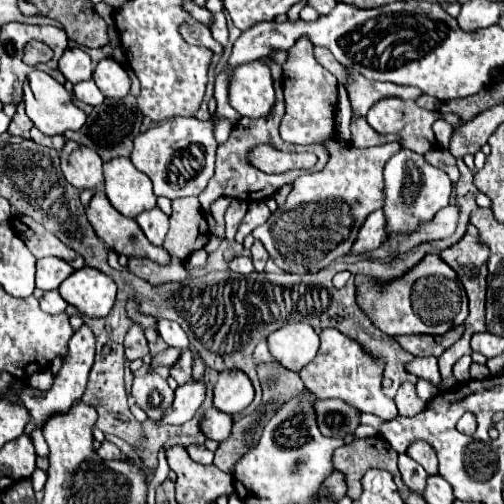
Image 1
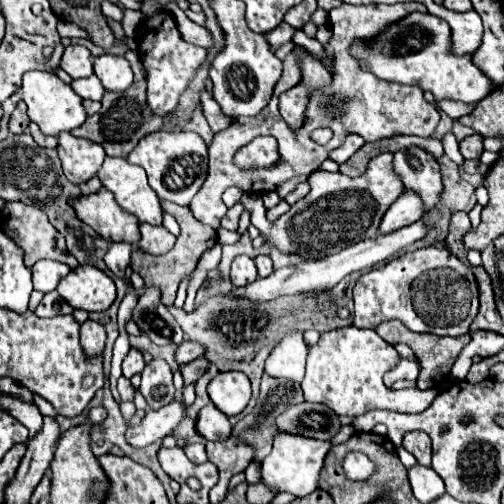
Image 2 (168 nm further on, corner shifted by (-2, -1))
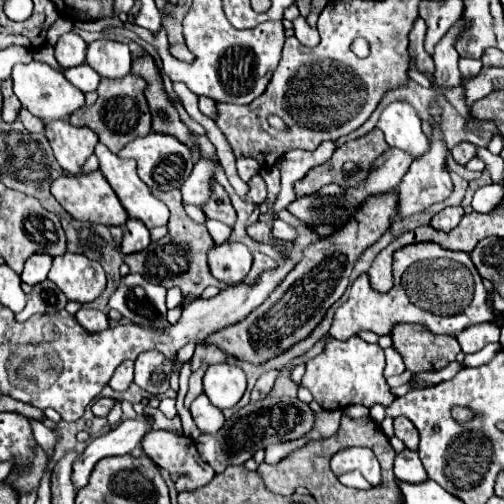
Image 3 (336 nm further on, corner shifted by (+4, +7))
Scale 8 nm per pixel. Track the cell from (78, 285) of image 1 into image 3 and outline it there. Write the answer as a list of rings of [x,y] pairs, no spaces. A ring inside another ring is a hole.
[[[71,252],[53,258],[49,280],[55,282],[69,300],[81,304],[99,298],[107,282],[99,262],[93,262],[81,254],[71,254]]]

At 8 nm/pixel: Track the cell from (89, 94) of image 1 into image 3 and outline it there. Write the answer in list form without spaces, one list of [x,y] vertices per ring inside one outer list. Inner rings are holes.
[[[89,64],[67,68],[67,70],[63,70],[63,74],[81,92],[95,92],[99,86],[99,80],[101,80],[101,76]]]

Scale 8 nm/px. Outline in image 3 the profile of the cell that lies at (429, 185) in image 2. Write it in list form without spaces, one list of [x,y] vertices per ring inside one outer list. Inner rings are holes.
[[[405,102],[389,104],[383,110],[377,128],[383,130],[389,146],[407,152],[409,156],[413,156],[413,160],[429,150],[429,140],[421,130],[421,120],[417,118],[415,110]]]

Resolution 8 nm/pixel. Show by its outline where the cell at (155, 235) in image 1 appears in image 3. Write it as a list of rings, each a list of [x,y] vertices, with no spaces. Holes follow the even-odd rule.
[[[129,218],[127,220],[127,232],[123,232],[123,242],[121,242],[121,252],[131,254],[131,252],[141,252],[141,248],[147,248],[151,238],[149,238],[149,228],[137,220]]]

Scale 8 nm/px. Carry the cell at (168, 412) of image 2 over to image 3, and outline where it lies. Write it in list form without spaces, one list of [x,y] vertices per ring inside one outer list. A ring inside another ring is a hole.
[[[143,414],[133,420],[123,420],[119,426],[111,428],[107,434],[93,438],[81,458],[73,464],[73,484],[75,488],[81,488],[87,484],[89,474],[93,466],[105,458],[105,456],[123,456],[129,454],[133,448],[137,448],[145,436],[145,432],[151,430],[153,420]]]

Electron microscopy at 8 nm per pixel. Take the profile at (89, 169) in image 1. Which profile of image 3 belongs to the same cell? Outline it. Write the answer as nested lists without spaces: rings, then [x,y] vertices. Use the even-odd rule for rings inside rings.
[[[55,120],[45,124],[45,136],[53,148],[59,166],[69,174],[79,174],[85,160],[93,154],[99,142],[89,128],[75,128],[67,120]]]

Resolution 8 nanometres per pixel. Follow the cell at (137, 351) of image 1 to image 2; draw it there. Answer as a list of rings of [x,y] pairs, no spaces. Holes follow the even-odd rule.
[[[131,348],[129,354],[127,354],[127,358],[123,360],[123,376],[125,378],[131,378],[131,376],[139,374],[143,368],[145,368],[143,354],[137,348]]]

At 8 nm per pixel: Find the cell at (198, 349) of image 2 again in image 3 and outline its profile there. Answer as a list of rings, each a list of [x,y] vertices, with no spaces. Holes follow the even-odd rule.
[[[393,192],[393,196],[385,196],[385,200],[369,200],[369,204],[365,204],[365,208],[357,212],[357,220],[349,220],[349,224],[345,224],[345,228],[341,228],[341,232],[337,232],[333,240],[317,240],[315,244],[311,244],[303,252],[303,258],[297,262],[293,272],[289,272],[281,286],[271,292],[265,304],[257,306],[245,320],[213,332],[203,342],[215,344],[227,354],[241,356],[243,360],[259,364],[289,348],[297,340],[309,336],[311,330],[321,322],[325,312],[331,308],[331,304],[335,304],[343,296],[357,256],[367,246],[379,240],[379,236],[389,228],[389,220],[395,214],[397,192]]]

